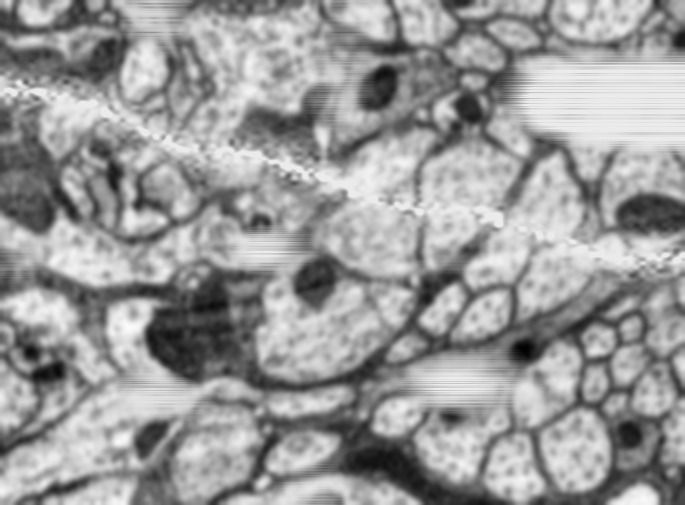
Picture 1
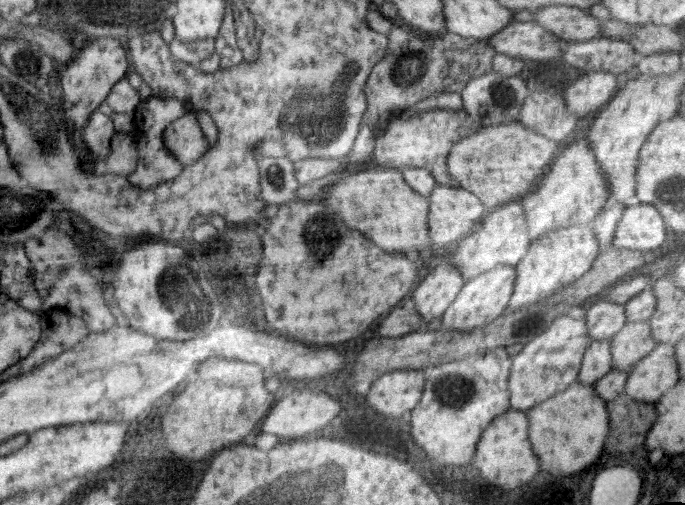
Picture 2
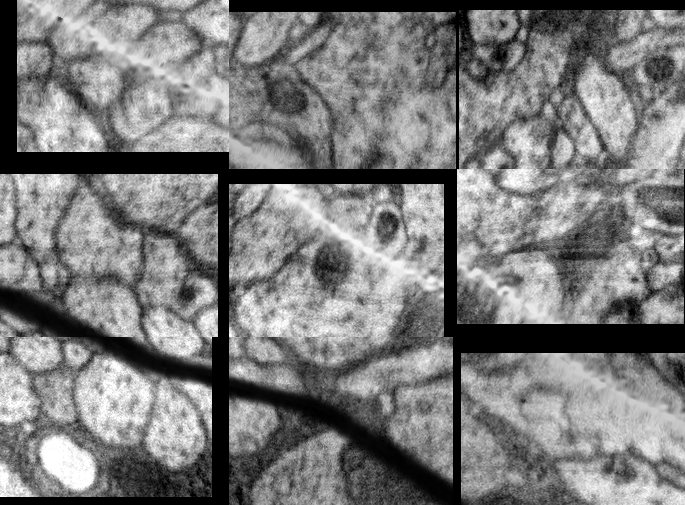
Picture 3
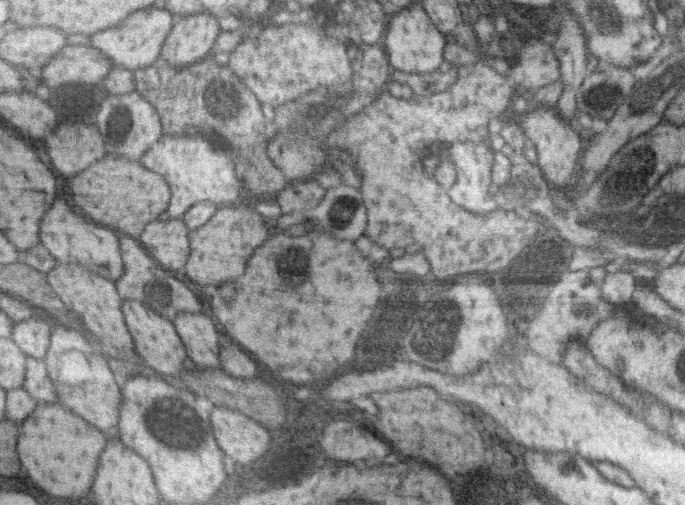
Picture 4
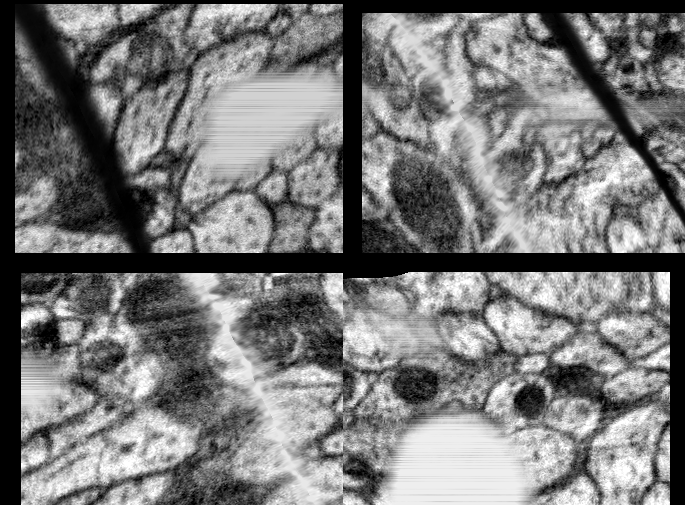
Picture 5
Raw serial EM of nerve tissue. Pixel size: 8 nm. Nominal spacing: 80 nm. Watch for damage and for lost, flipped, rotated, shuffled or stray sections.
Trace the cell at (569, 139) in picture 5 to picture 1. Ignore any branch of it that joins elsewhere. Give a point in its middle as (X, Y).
(139, 220)

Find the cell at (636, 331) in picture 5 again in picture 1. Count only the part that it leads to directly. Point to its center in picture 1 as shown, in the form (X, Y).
(520, 36)

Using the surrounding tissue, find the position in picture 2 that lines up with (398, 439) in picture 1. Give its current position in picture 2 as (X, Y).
(398, 413)

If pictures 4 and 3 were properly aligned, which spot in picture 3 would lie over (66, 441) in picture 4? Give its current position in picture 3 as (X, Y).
(123, 393)

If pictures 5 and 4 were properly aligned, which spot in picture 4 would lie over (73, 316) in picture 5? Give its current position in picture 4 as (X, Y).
(614, 269)

